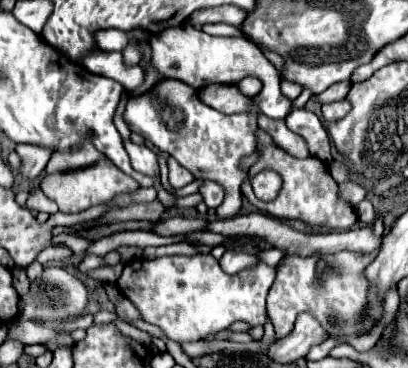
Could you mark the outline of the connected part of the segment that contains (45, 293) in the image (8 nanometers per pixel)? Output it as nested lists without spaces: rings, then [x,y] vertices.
[[[50,266],[44,270],[40,284],[36,280],[30,286],[30,292],[20,298],[20,318],[26,318],[26,320],[66,320],[66,318],[82,314],[86,300],[88,300],[86,286],[76,276],[72,276],[64,268]]]

